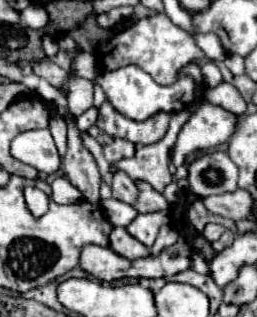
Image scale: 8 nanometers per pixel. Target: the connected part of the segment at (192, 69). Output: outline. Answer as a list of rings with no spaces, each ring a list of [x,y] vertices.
[[[188,63],[186,67],[182,67],[178,75],[182,75],[182,77],[184,77],[184,75],[190,75],[190,77],[194,77],[194,79],[196,79],[196,85],[198,85],[196,93],[198,93],[198,95],[202,93],[202,89],[204,89],[204,85],[202,85],[202,73],[200,73],[200,67],[198,67],[196,63]]]

